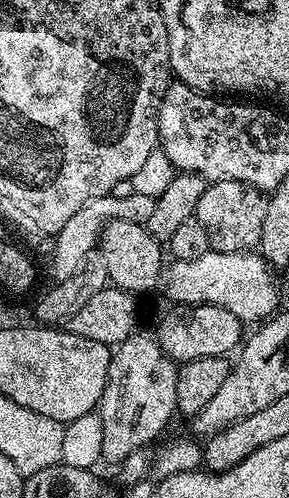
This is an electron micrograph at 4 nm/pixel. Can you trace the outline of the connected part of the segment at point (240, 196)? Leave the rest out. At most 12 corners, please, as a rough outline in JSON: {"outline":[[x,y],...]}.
{"outline":[[208,183],[194,216],[213,252],[258,249],[267,196]]}

